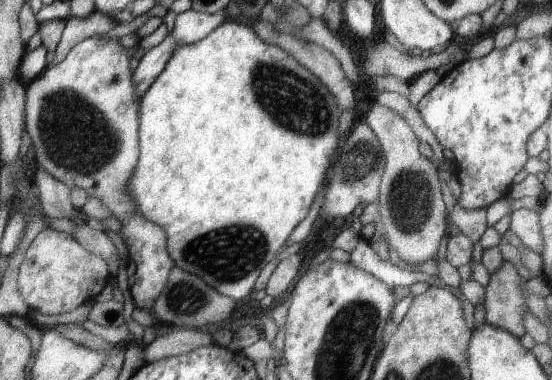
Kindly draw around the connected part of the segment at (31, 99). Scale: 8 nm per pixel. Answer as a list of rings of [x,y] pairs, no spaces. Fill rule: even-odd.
[[[107,36],[88,38],[74,47],[69,56],[63,55],[43,75],[32,81],[27,87],[27,128],[34,138],[39,165],[70,187],[82,187],[90,196],[102,199],[120,219],[120,233],[129,250],[126,270],[130,293],[136,306],[152,312],[156,299],[167,287],[168,275],[176,263],[168,252],[166,231],[138,215],[132,199],[126,193],[128,179],[132,179],[132,171],[140,159],[140,97],[134,95],[136,81],[132,79],[134,70],[129,67],[132,56],[119,39]]]

